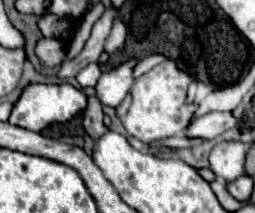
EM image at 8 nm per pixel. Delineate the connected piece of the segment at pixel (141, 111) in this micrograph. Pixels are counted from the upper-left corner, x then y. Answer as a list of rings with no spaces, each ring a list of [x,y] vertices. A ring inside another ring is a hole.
[[[164,60],[162,64],[154,66],[144,76],[134,80],[132,104],[130,104],[128,114],[122,120],[128,134],[142,140],[144,144],[154,142],[154,140],[162,140],[162,138],[168,138],[174,134],[182,134],[196,110],[196,106],[190,106],[184,102],[190,80],[192,78],[186,72],[178,70],[178,66],[172,60]]]

